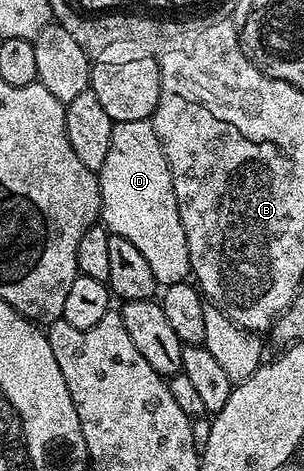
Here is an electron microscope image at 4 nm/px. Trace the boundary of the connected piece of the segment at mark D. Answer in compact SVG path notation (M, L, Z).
M150 119L141 121L121 121L115 124L113 138L109 140L109 153L105 165L97 173L101 189L102 226L117 237L125 237L145 256L149 270L153 272L156 284L160 288L188 282L191 275L189 244L185 242L185 225L181 225L181 213L177 209L177 197L173 193L173 177L169 173L169 161L165 149L157 137Z

